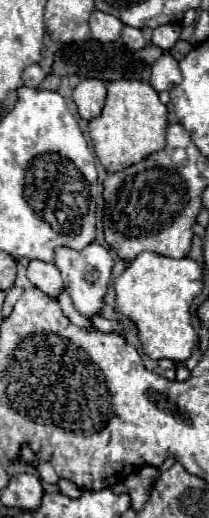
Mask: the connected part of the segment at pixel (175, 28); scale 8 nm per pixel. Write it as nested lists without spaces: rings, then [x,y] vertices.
[[[163,25],[153,31],[151,41],[153,45],[161,47],[163,51],[169,51],[179,41],[179,33],[181,33],[181,25]]]

